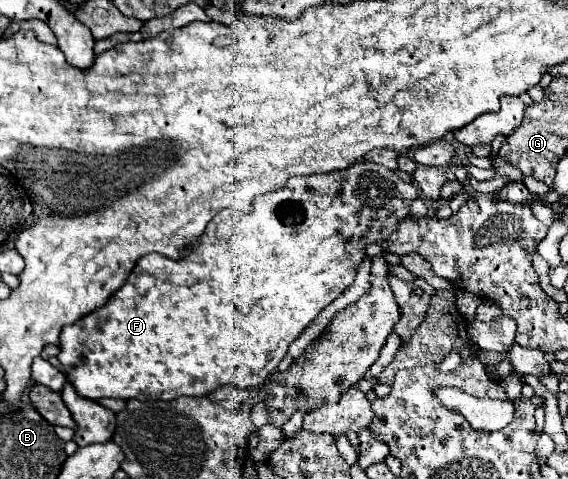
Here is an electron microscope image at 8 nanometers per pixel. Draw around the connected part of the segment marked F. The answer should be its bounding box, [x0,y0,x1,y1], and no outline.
[59,162,417,400]

